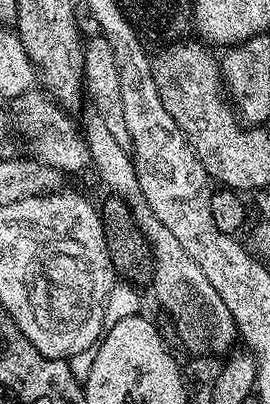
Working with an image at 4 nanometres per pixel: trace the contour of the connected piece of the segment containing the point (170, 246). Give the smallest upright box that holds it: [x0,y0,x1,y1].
[82,106,238,357]

